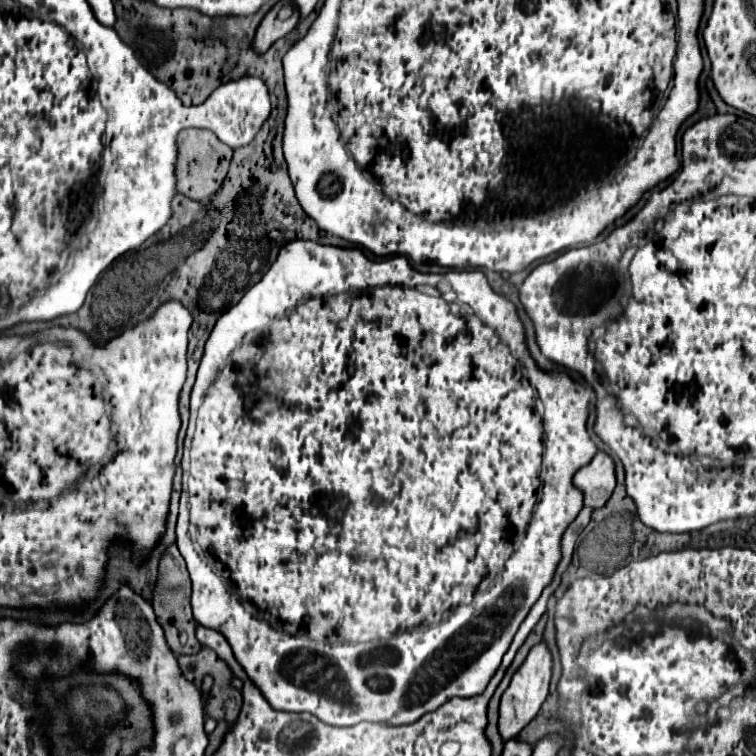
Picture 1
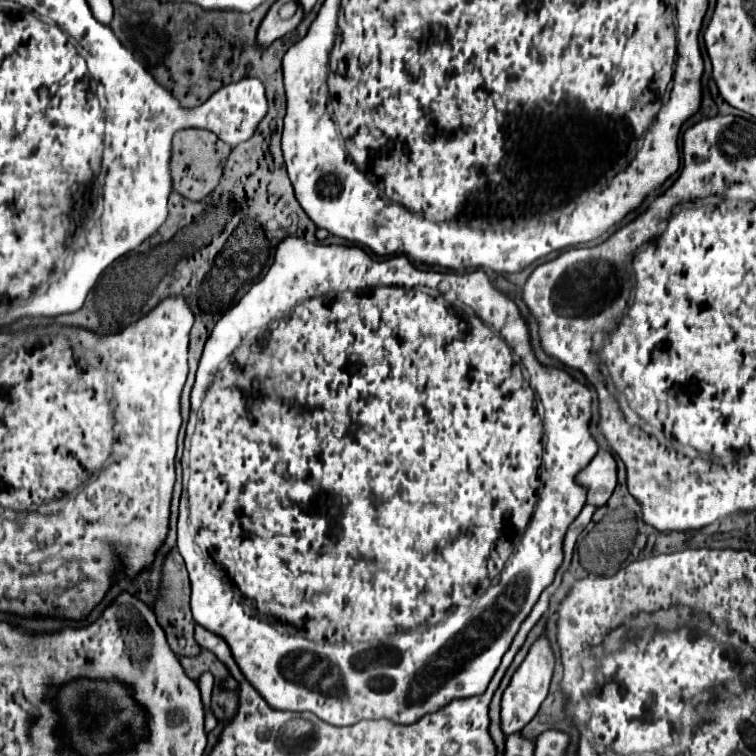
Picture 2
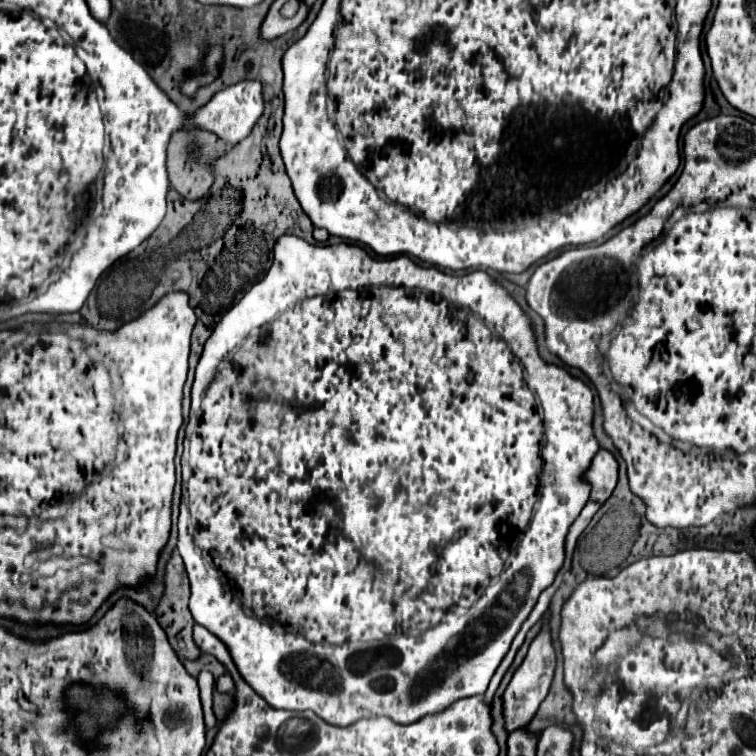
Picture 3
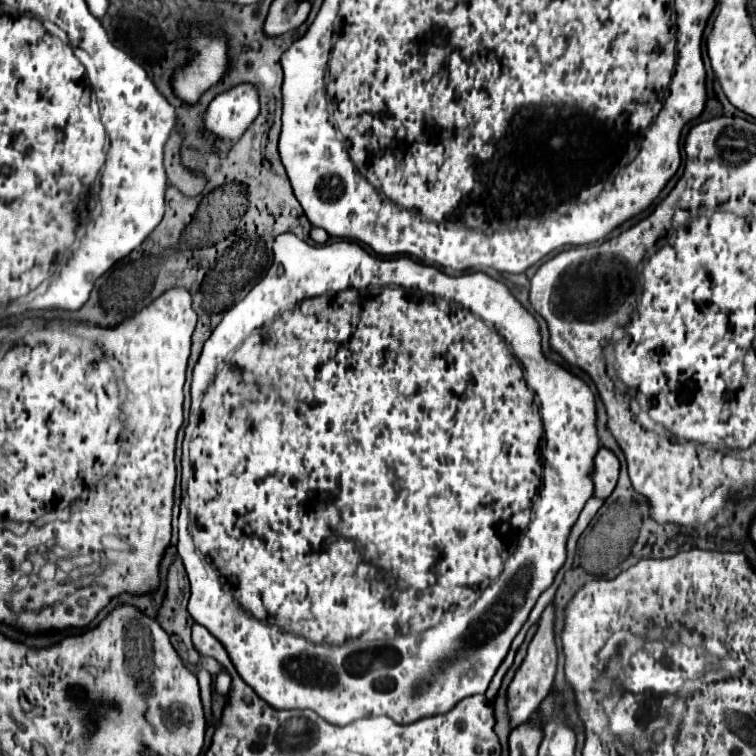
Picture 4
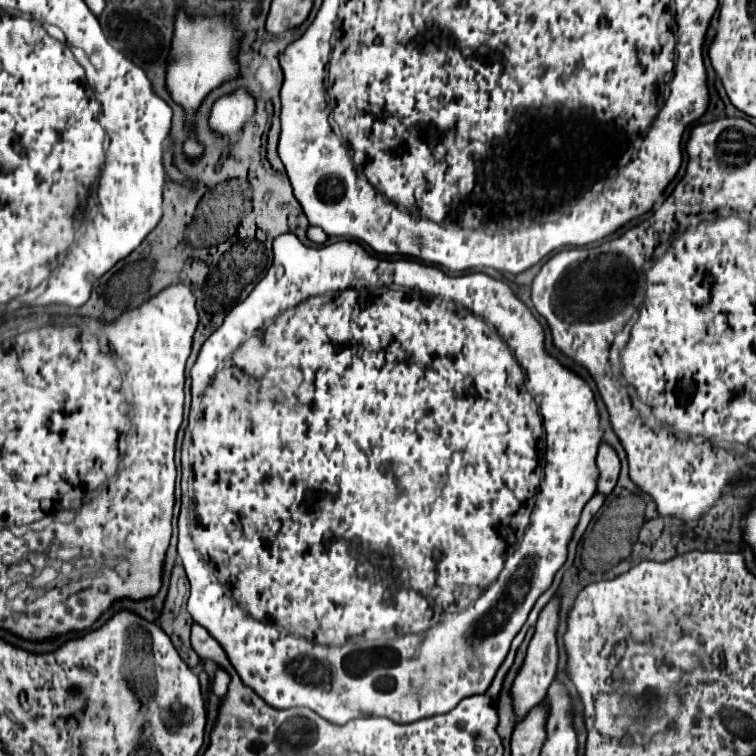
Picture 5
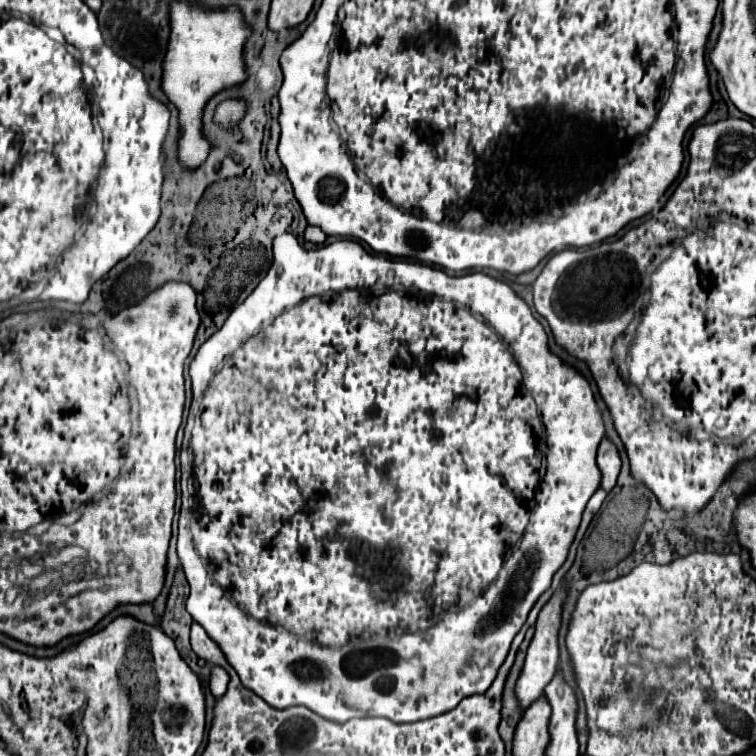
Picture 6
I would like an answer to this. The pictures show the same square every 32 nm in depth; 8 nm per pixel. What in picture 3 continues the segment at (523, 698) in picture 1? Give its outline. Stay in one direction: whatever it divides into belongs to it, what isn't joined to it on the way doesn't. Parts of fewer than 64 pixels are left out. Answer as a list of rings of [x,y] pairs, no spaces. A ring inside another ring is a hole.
[[[550,610],[546,612],[546,620],[542,624],[542,630],[532,640],[524,662],[514,672],[514,678],[512,678],[512,682],[508,684],[508,688],[504,692],[504,718],[506,718],[506,730],[508,732],[530,724],[530,720],[538,712],[540,702],[546,698],[546,694],[550,690],[550,684],[552,684],[552,678],[554,678],[554,668],[556,668],[556,652],[554,652],[554,646],[552,646],[548,620],[550,620]]]

